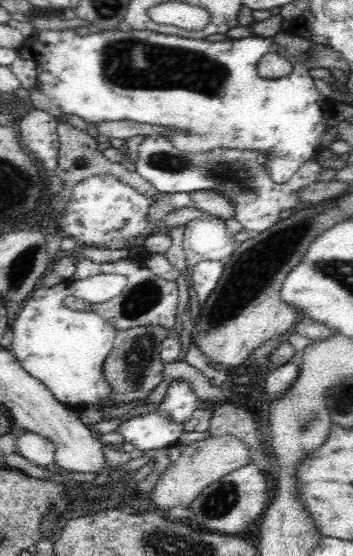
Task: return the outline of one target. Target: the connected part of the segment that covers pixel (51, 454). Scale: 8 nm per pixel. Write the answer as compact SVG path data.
M27 432L16 441L16 453L38 467L53 468L55 465L55 447L42 436Z

